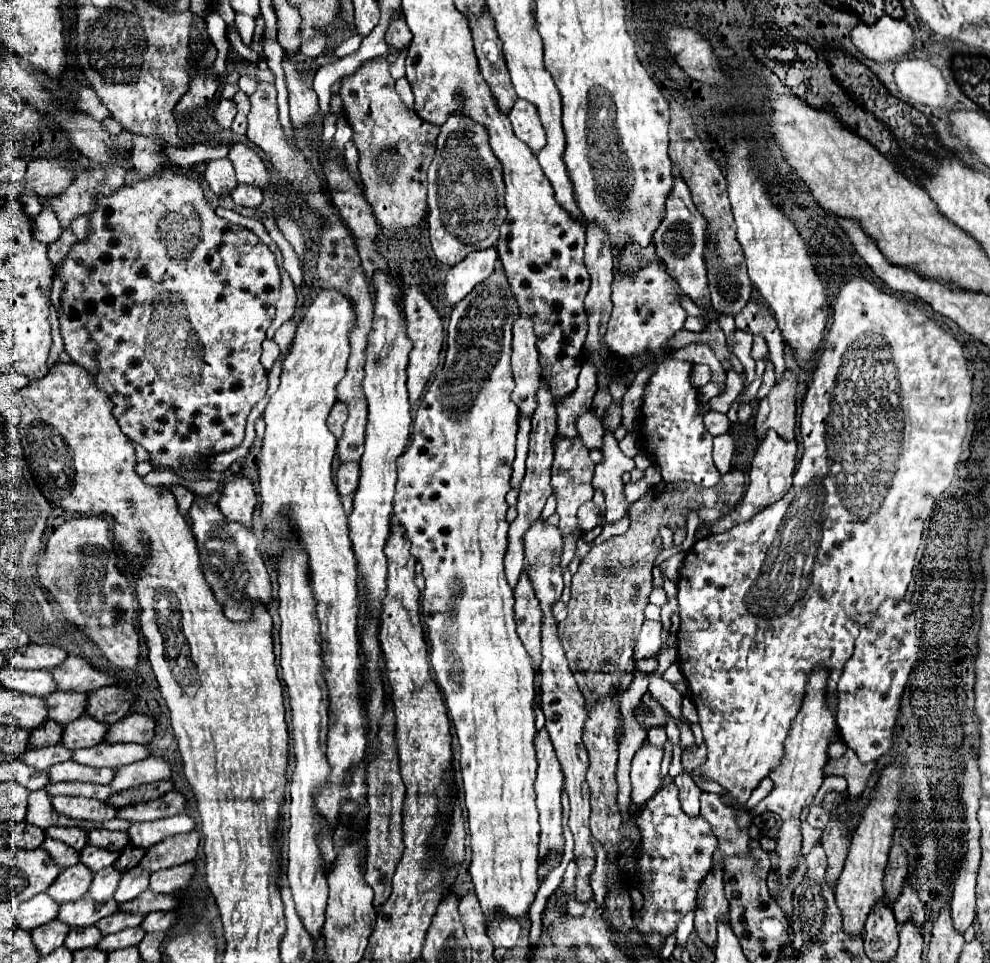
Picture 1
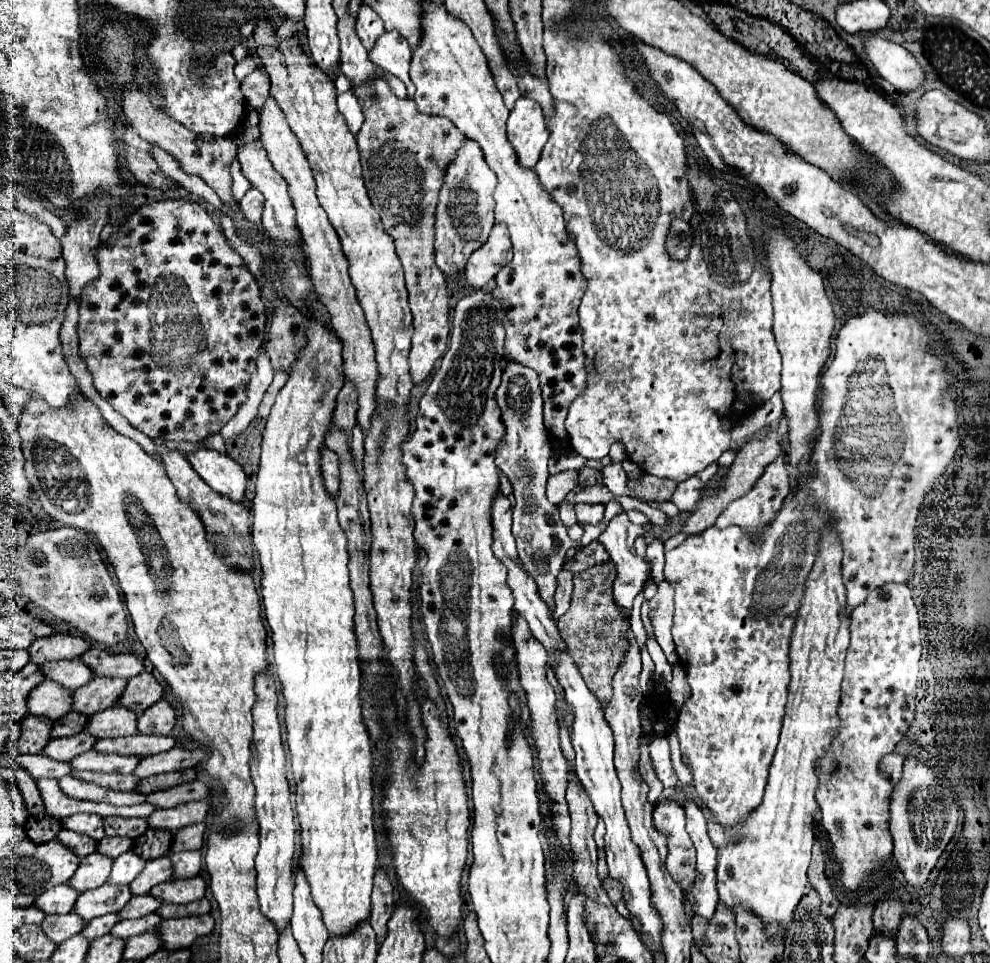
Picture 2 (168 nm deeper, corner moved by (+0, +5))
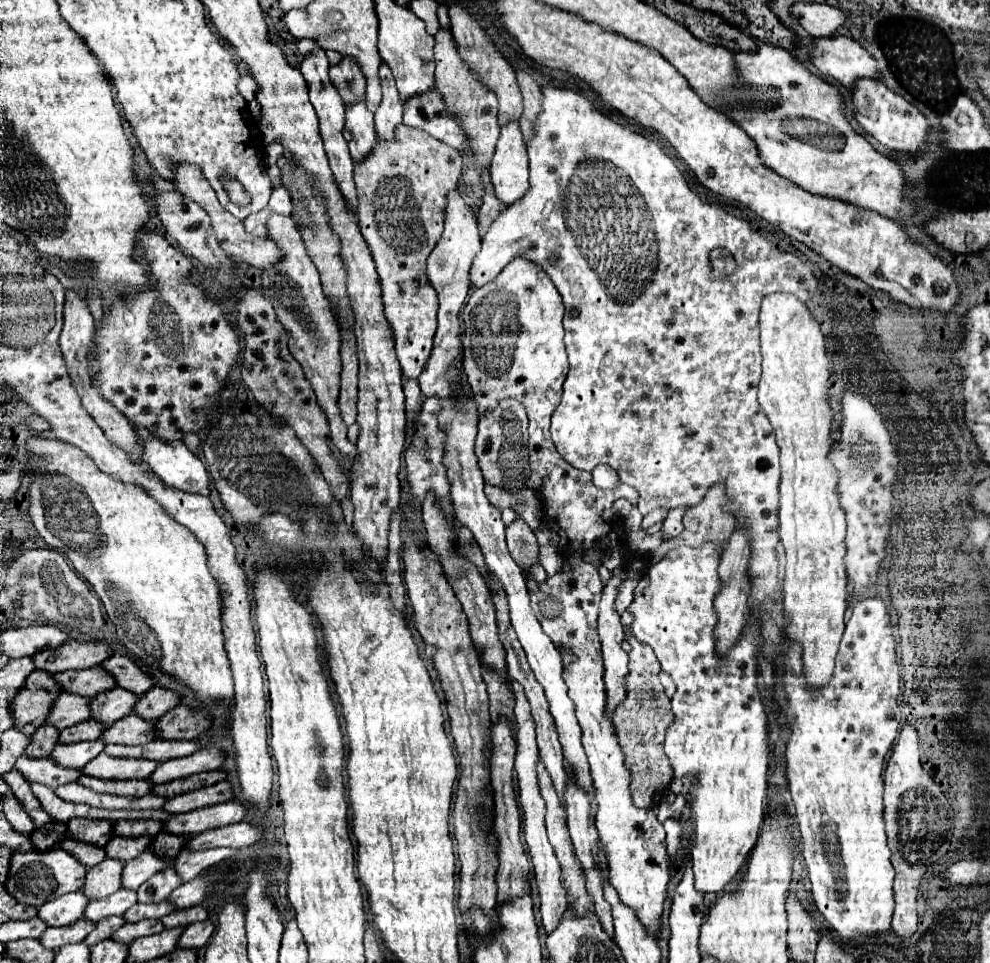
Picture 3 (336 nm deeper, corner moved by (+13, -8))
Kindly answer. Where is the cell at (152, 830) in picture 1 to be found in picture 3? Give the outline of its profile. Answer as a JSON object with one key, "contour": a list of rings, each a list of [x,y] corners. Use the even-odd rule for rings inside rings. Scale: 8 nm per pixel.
{"contour":[[[238,801],[218,803],[218,805],[210,805],[206,809],[196,809],[190,813],[174,815],[172,819],[166,821],[164,831],[182,835],[182,837],[196,835],[196,833],[202,833],[208,829],[240,823],[244,819],[244,811],[246,811],[246,807]]]}

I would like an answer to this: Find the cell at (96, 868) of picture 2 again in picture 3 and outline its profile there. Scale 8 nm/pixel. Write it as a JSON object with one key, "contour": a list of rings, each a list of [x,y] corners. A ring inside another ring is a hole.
{"contour":[[[104,859],[102,863],[90,867],[86,873],[86,883],[82,887],[82,893],[88,899],[100,899],[116,893],[122,881],[122,867],[124,863],[118,859]]]}

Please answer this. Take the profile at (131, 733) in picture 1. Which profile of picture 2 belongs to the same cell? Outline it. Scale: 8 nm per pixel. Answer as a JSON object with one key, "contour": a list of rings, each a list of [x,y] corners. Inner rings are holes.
{"contour":[[[167,700],[155,702],[137,718],[137,730],[141,734],[169,734],[175,726],[175,710]]]}

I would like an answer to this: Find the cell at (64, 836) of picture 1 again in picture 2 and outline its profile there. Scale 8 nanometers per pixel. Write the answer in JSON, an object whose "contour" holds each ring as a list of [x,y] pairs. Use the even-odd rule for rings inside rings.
{"contour":[[[75,814],[69,818],[63,818],[63,828],[77,832],[77,834],[87,834],[89,838],[101,840],[105,836],[103,832],[103,820],[95,814]]]}

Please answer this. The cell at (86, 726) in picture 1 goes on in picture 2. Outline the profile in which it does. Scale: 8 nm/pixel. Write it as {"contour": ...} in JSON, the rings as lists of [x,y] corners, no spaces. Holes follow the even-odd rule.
{"contour":[[[113,706],[113,708],[99,712],[99,714],[89,716],[83,732],[91,734],[93,738],[129,736],[129,734],[137,734],[135,720],[137,720],[137,716],[131,710],[121,708],[121,706]]]}

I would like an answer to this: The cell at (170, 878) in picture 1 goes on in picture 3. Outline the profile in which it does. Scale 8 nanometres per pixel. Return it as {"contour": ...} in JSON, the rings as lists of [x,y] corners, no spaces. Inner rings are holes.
{"contour":[[[208,849],[208,851],[182,851],[176,857],[176,871],[182,877],[182,881],[192,881],[208,867],[214,867],[226,859],[232,859],[236,855],[236,849]]]}

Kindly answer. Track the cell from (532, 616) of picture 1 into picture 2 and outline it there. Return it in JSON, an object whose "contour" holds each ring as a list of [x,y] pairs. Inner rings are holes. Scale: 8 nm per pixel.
{"contour":[[[513,612],[515,616],[515,624],[511,628],[511,636],[513,636],[513,644],[517,650],[517,662],[519,662],[519,676],[521,676],[521,684],[523,690],[527,692],[527,702],[529,702],[529,712],[531,712],[531,720],[533,720],[533,736],[535,736],[535,746],[537,746],[537,754],[541,758],[541,780],[543,780],[543,788],[549,794],[549,798],[553,800],[551,804],[551,814],[553,814],[553,826],[557,830],[557,838],[559,838],[559,846],[563,852],[569,852],[569,812],[567,812],[567,802],[565,802],[565,790],[567,790],[567,760],[561,754],[559,748],[559,726],[555,722],[555,690],[547,680],[545,668],[547,668],[547,650],[543,650],[543,646],[539,646],[539,642],[535,642],[535,638],[531,638],[531,630],[527,626],[527,620]]]}

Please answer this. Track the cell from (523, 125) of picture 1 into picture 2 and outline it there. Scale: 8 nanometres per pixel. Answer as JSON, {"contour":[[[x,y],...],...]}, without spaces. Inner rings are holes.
{"contour":[[[525,96],[517,98],[515,108],[511,110],[507,120],[507,136],[515,146],[519,164],[525,168],[533,168],[549,138],[541,106],[535,100]]]}

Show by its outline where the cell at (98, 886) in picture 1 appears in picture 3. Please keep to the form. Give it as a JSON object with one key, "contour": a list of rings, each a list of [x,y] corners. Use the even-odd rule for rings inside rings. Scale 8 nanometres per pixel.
{"contour":[[[144,851],[140,857],[128,861],[124,865],[122,873],[122,887],[124,889],[138,889],[146,879],[156,875],[158,871],[164,871],[168,867],[174,867],[174,859],[158,859],[154,851]]]}

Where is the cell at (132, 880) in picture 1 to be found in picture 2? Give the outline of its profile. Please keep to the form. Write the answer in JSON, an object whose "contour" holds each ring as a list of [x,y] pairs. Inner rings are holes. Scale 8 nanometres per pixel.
{"contour":[[[169,856],[149,860],[147,866],[143,868],[143,872],[139,874],[139,878],[135,878],[135,882],[129,884],[131,894],[133,894],[133,896],[149,894],[149,890],[151,890],[153,886],[171,880],[171,872],[173,872],[173,866],[171,866]]]}

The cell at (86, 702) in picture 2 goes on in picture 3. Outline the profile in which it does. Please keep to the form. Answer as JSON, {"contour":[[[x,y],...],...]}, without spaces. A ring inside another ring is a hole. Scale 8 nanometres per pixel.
{"contour":[[[116,687],[114,691],[104,691],[98,697],[92,699],[94,703],[92,707],[92,717],[100,723],[104,723],[106,727],[110,727],[110,723],[116,723],[118,719],[134,713],[134,705],[138,701],[138,695]]]}

